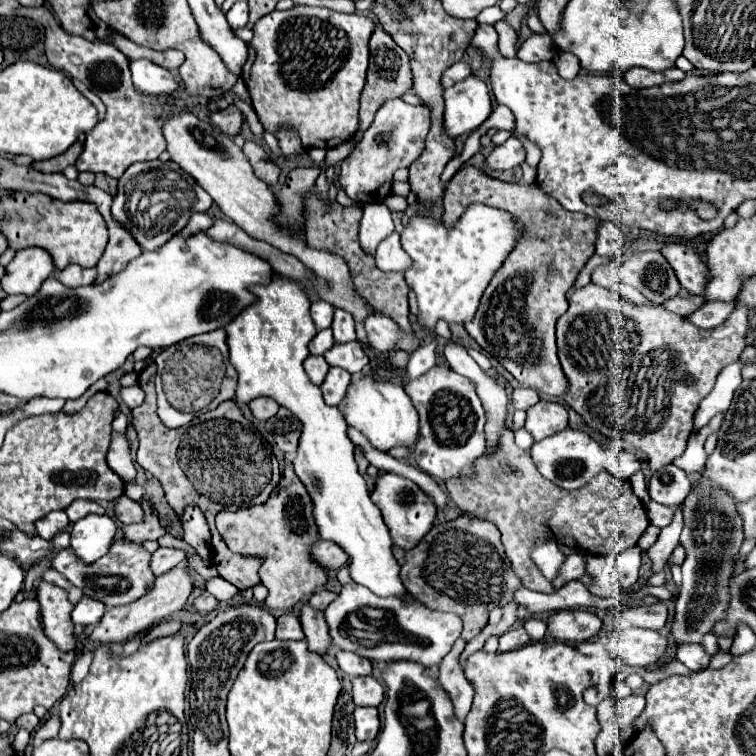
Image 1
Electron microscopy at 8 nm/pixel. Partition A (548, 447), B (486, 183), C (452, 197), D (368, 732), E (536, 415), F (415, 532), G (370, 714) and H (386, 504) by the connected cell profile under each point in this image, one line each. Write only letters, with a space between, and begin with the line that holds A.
A
B C
D G
E
F H

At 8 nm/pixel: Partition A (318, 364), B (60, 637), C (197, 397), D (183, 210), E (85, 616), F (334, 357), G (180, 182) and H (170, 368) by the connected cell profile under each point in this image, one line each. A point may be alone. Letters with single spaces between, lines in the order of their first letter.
A
B
C H
D G
E
F

